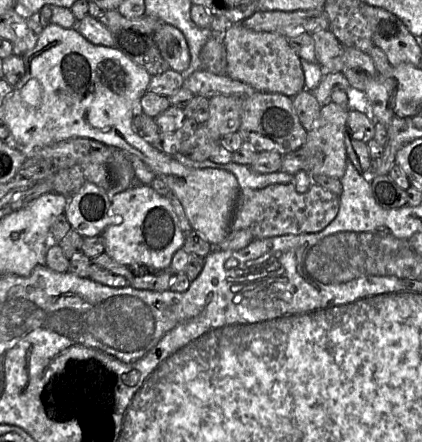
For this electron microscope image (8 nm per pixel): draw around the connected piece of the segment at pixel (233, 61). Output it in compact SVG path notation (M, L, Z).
M233 23L225 32L227 77L253 87L257 92L282 94L293 98L305 89L301 59L289 46L285 36L274 32L257 32Z

